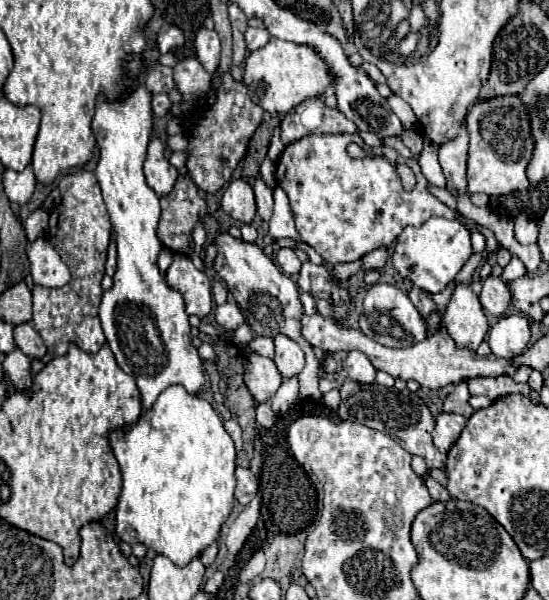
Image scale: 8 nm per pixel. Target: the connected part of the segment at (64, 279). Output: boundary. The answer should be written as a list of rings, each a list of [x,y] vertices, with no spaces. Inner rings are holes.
[[[38,237],[31,243],[27,255],[31,263],[33,283],[43,287],[63,287],[69,283],[69,267],[61,261],[61,257],[44,237]]]

